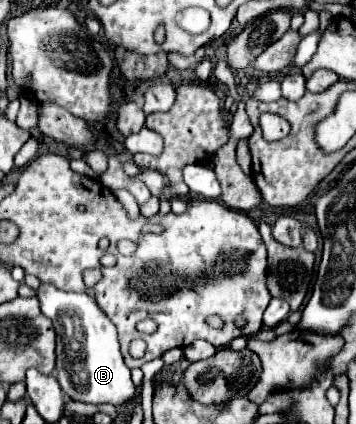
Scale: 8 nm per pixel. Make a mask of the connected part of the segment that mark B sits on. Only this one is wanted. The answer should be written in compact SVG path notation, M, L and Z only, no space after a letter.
M41 284L37 290L37 298L41 302L43 314L53 322L57 332L57 382L61 390L77 402L85 404L111 404L125 406L135 400L137 388L131 380L131 370L123 362L117 328L107 316L103 316L101 308L91 300L91 296L77 292L63 292L53 284Z

